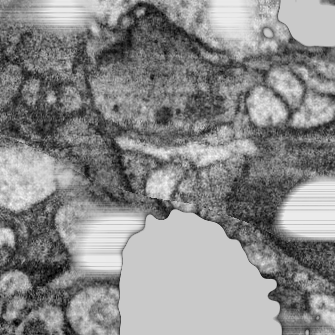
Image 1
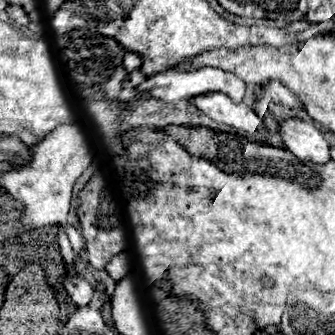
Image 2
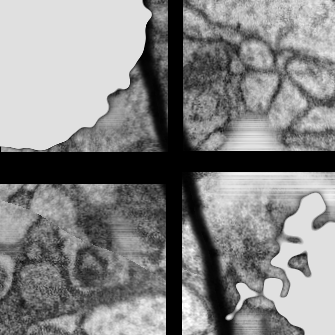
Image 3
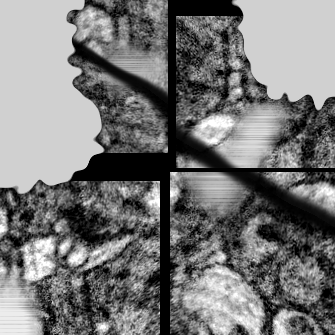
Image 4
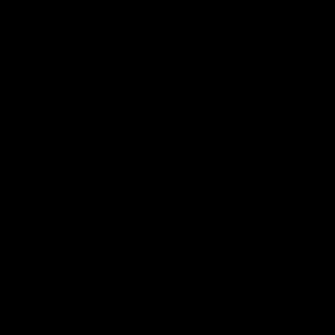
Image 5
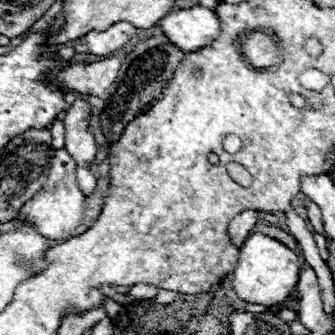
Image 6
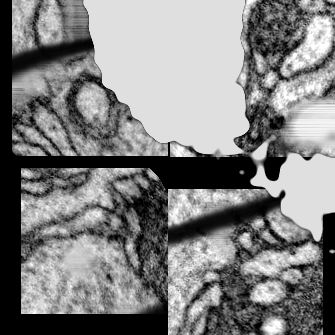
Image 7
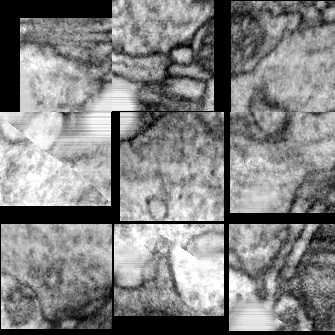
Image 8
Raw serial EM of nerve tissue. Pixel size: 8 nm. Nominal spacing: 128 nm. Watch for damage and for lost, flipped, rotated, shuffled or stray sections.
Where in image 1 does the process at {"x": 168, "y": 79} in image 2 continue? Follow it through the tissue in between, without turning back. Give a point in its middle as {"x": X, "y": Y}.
{"x": 290, "y": 88}

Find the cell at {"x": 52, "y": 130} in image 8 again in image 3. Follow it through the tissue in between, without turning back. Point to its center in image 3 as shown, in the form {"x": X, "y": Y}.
{"x": 257, "y": 90}

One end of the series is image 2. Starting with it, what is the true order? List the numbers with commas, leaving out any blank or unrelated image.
2, 8, 6, 7, 3, 4, 1

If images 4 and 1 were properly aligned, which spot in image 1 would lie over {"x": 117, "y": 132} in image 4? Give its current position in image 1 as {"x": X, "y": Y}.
{"x": 163, "y": 102}

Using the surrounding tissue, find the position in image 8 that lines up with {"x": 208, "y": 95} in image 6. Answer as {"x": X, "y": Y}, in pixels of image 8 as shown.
{"x": 95, "y": 162}

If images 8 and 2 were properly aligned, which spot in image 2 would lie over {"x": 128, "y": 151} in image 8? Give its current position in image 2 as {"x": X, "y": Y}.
{"x": 191, "y": 172}

